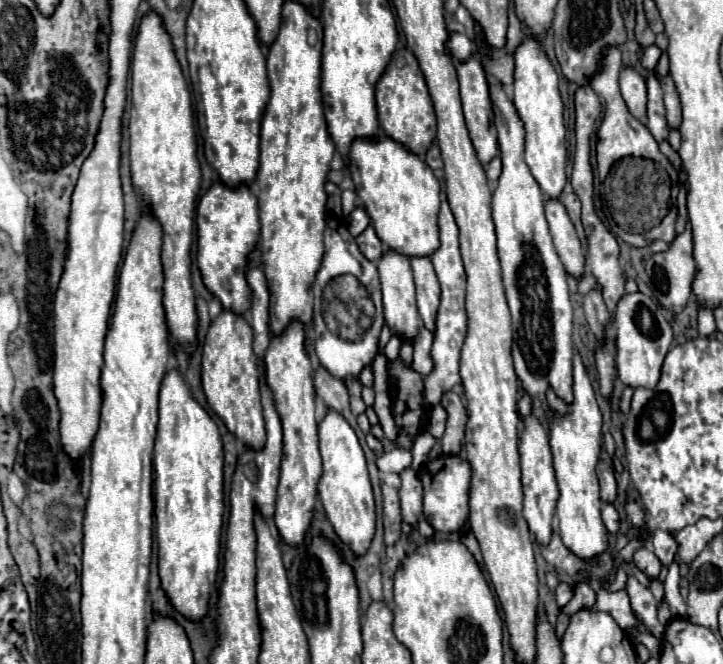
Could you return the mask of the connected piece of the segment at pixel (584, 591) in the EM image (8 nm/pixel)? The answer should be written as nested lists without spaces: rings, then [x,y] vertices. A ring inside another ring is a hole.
[[[580,580],[574,586],[574,598],[566,606],[560,608],[560,614],[574,614],[574,612],[578,612],[584,606],[594,606],[594,602],[596,602],[594,590],[590,588],[590,584],[586,580]]]

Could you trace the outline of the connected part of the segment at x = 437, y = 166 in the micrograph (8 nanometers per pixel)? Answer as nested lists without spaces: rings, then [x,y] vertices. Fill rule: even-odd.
[[[436,142],[432,144],[432,148],[430,148],[428,154],[426,154],[426,164],[428,164],[434,172],[442,172],[442,168],[444,168],[444,164],[442,164],[442,156],[440,156],[440,148],[438,148]]]

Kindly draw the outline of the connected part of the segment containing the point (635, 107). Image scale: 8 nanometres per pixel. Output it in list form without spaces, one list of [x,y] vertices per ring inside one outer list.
[[[622,68],[620,72],[620,90],[624,102],[634,114],[634,118],[644,120],[646,116],[646,80],[634,68]]]

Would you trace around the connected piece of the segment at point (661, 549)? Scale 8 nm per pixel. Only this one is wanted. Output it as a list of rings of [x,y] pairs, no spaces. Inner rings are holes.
[[[654,530],[652,532],[652,546],[654,546],[654,554],[660,558],[660,562],[670,566],[674,560],[676,548],[678,548],[674,536],[670,532],[664,532],[664,530]]]

